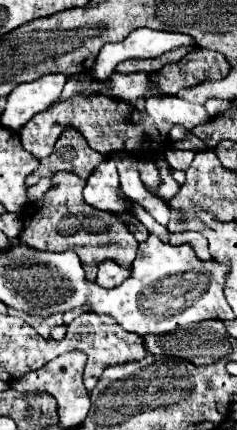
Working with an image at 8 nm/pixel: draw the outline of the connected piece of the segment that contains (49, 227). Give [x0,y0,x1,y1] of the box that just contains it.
[19,173,137,281]

